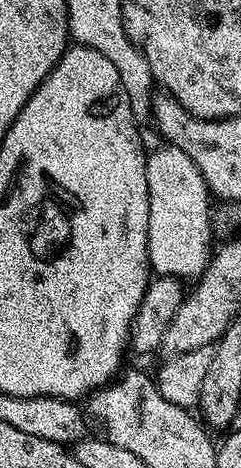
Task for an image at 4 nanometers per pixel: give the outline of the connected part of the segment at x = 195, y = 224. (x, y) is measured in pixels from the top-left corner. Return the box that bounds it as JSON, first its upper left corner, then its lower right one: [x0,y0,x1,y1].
[145,142,213,277]

